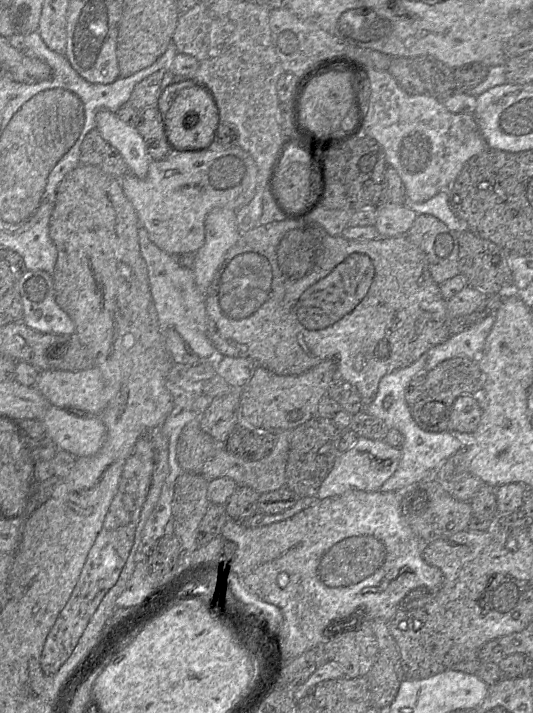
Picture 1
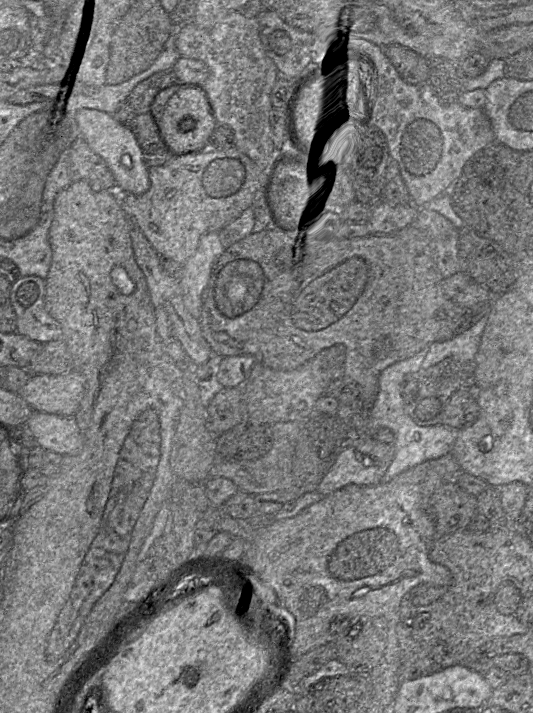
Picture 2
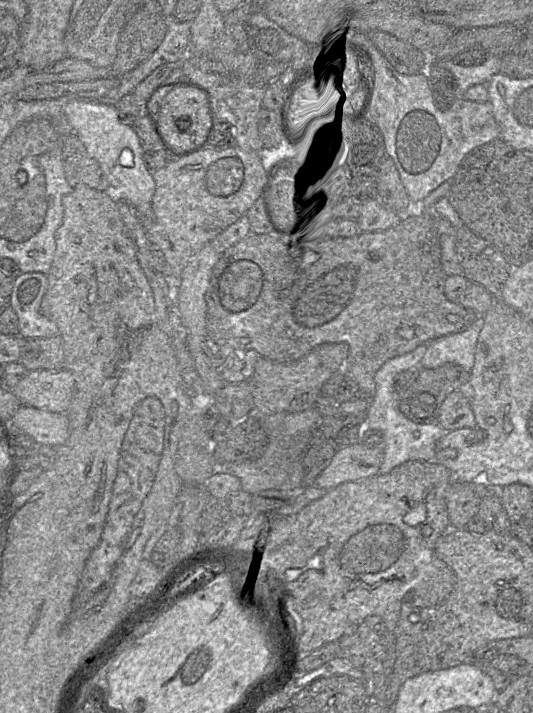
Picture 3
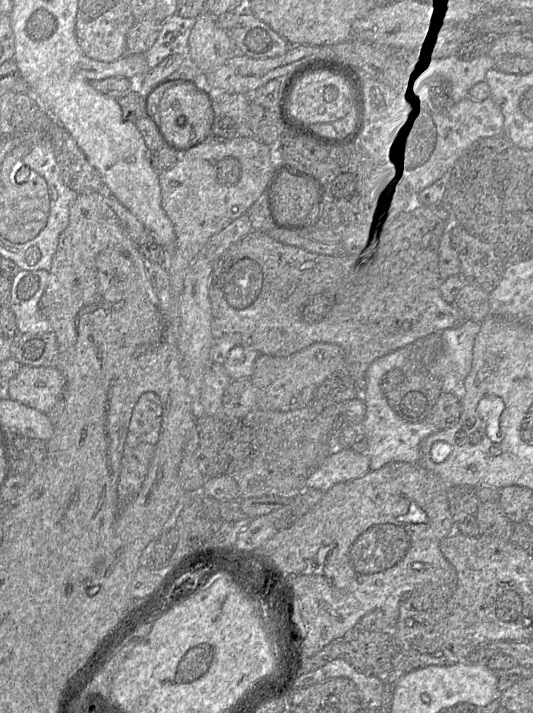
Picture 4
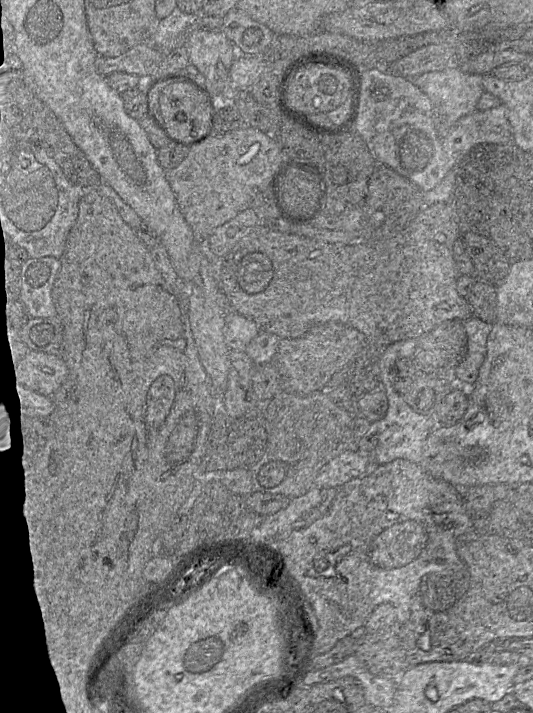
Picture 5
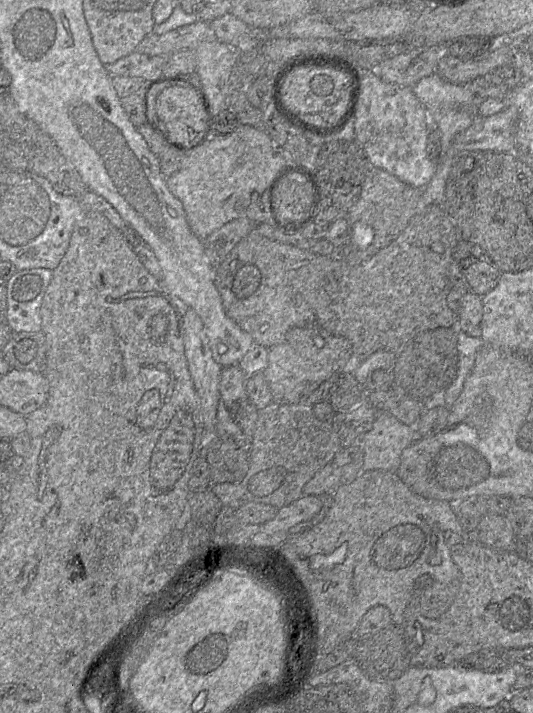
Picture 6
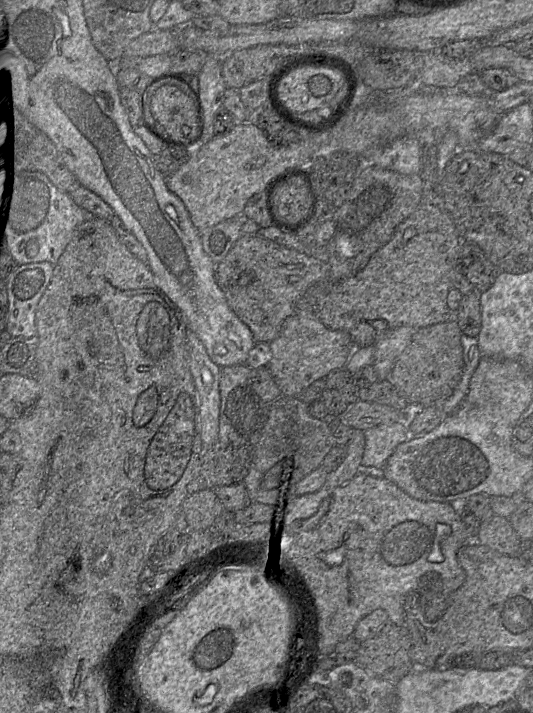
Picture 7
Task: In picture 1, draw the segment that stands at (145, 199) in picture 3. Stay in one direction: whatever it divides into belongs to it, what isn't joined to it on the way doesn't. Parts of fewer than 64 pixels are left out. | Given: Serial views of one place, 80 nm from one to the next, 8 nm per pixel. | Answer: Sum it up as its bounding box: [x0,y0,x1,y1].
[96,110,151,179]

